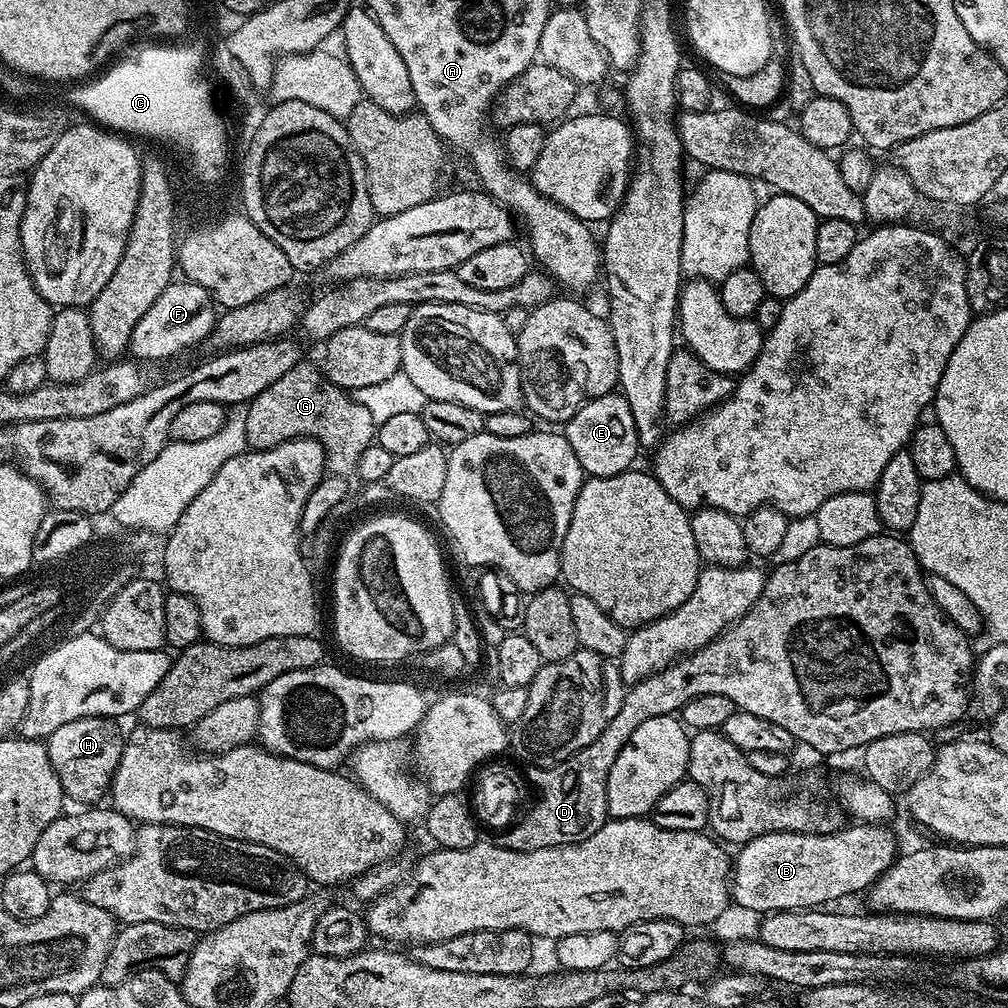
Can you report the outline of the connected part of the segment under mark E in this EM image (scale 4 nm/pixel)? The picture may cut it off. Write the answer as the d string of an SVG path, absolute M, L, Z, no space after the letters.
M609 394L587 400L578 411L563 425L563 436L570 442L570 450L574 450L574 458L589 476L613 476L619 472L629 471L636 460L638 441L634 414L630 414L630 406L623 394Z

